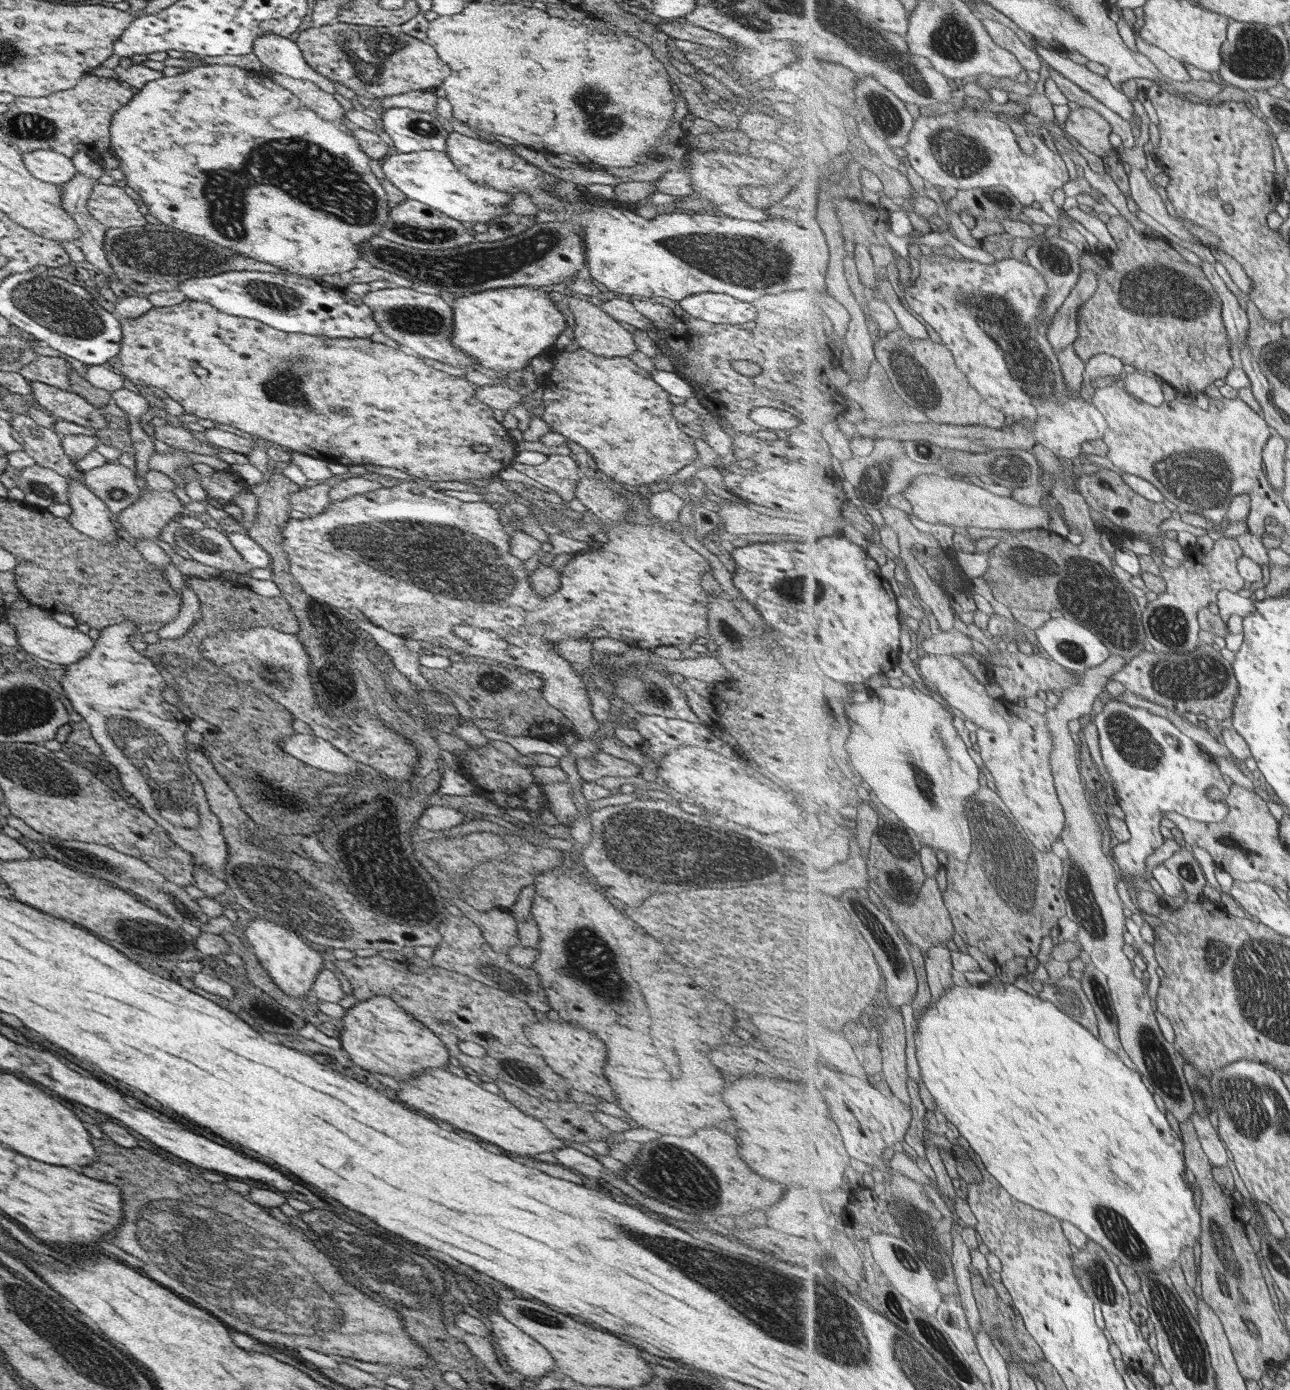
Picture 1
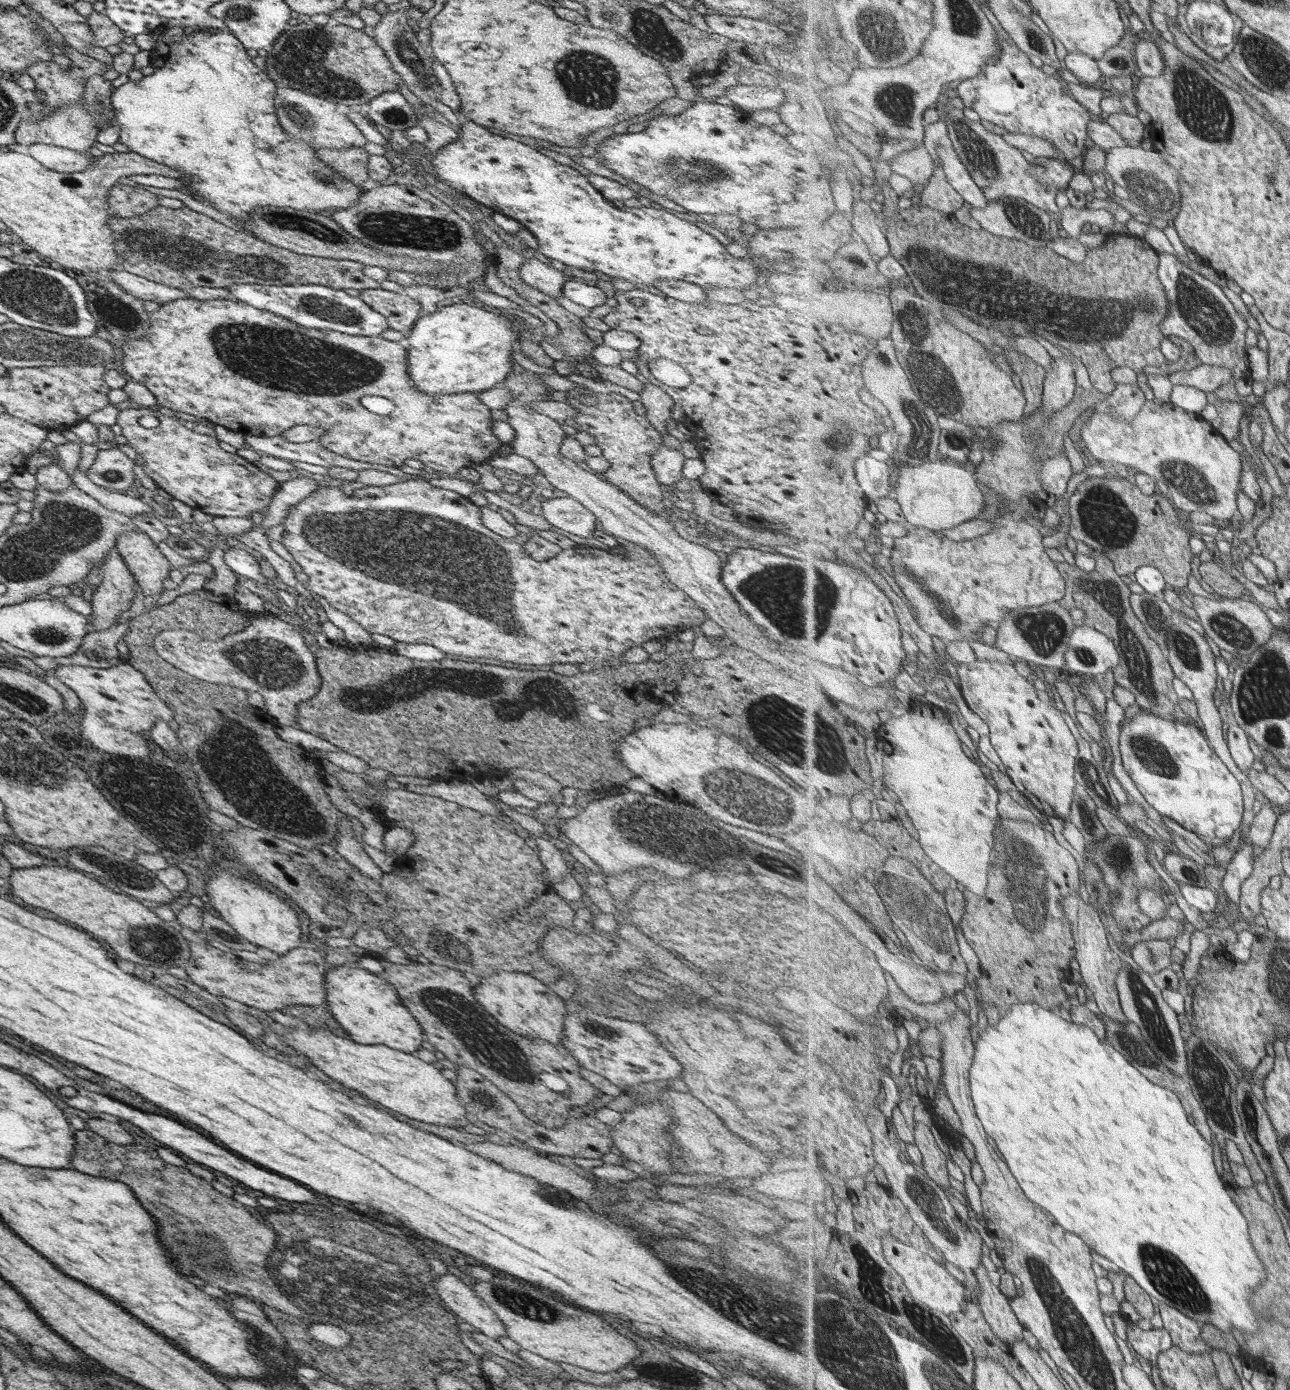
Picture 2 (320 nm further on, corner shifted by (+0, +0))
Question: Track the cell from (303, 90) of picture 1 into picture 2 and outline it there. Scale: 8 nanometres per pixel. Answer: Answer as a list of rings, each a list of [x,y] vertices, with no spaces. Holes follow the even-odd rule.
[[[283,86],[276,87],[272,101],[281,130],[291,138],[308,142],[315,149],[335,148],[339,150],[348,146],[363,146],[366,142],[363,134],[345,113],[337,112],[338,104],[325,98]]]

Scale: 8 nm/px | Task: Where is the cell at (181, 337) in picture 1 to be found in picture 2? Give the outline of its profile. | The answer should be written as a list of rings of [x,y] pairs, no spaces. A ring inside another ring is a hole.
[[[193,298],[175,299],[160,304],[160,307],[148,313],[149,328],[146,329],[143,336],[128,340],[118,353],[121,356],[121,368],[131,377],[131,381],[141,384],[155,398],[157,404],[175,412],[185,412],[194,417],[204,419],[215,425],[222,426],[233,432],[239,432],[245,436],[278,436],[283,435],[293,426],[313,426],[325,430],[323,436],[319,437],[318,442],[321,446],[329,449],[335,454],[358,460],[359,462],[368,462],[376,468],[395,470],[403,465],[403,460],[413,458],[419,460],[425,466],[425,470],[437,472],[442,476],[457,477],[461,467],[475,467],[479,463],[489,462],[495,457],[496,450],[501,443],[492,434],[491,413],[485,404],[478,400],[477,393],[455,393],[449,395],[427,395],[417,391],[415,385],[411,383],[407,375],[407,352],[397,341],[389,341],[381,337],[351,336],[335,332],[334,330],[317,330],[299,326],[286,318],[271,314],[266,310],[259,310],[248,304],[235,300],[197,300]],[[363,396],[381,396],[393,402],[395,414],[391,416],[381,416],[369,412],[360,404],[359,398]]]

